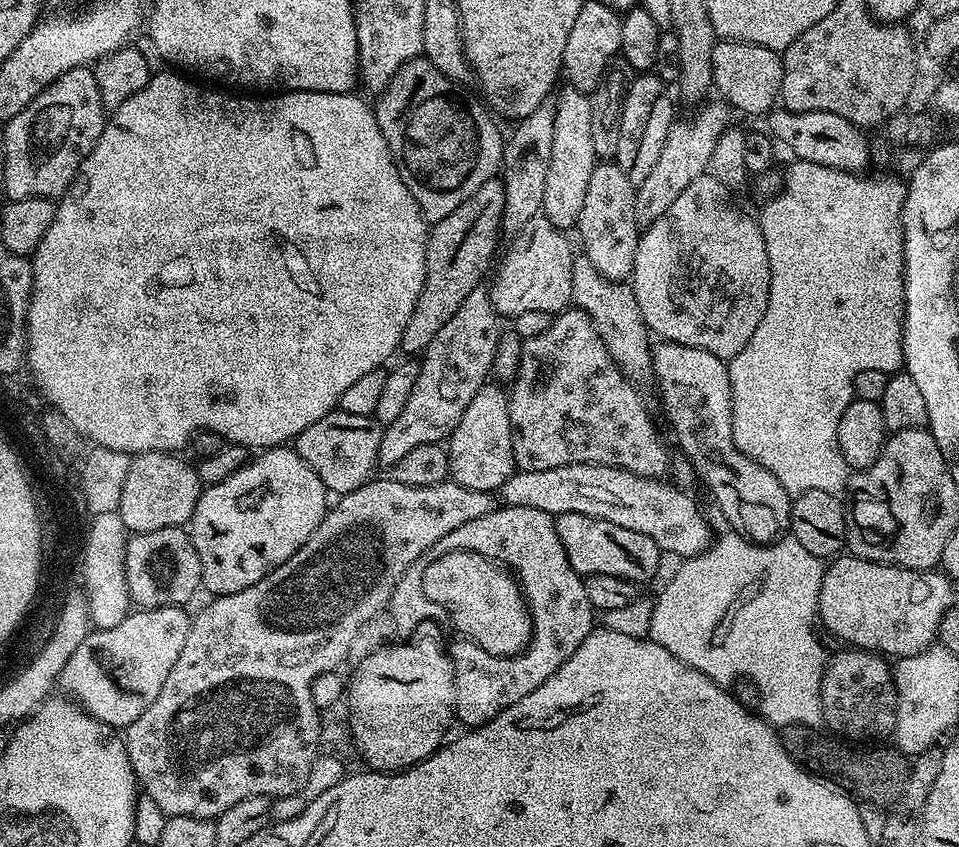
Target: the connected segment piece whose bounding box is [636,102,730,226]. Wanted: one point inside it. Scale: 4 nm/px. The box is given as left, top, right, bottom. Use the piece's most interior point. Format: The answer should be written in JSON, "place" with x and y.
{"place":[687,153]}

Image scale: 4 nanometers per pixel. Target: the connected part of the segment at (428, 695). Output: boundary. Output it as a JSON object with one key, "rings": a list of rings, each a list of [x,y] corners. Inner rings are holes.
{"rings":[[[424,640],[421,644],[408,644],[412,642],[396,642],[400,644],[388,644],[385,648],[376,648],[360,665],[356,668],[352,680],[346,684],[346,703],[348,705],[348,717],[352,727],[352,740],[356,743],[356,750],[360,753],[361,761],[369,769],[378,772],[399,772],[406,768],[412,768],[415,764],[421,764],[428,756],[433,756],[445,743],[444,735],[448,732],[448,727],[454,724],[454,705],[456,702],[456,683],[452,673],[451,655],[436,640]]]}

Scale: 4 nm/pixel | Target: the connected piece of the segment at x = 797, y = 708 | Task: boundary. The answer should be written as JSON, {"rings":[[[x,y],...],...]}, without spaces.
{"rings":[[[739,534],[727,535],[722,537],[721,540],[719,537],[709,547],[708,551],[698,556],[687,557],[681,563],[684,565],[665,582],[664,589],[657,596],[654,596],[647,639],[654,641],[658,646],[662,646],[662,650],[670,650],[670,654],[674,654],[674,658],[678,658],[682,662],[686,662],[686,666],[706,674],[715,684],[732,686],[732,683],[739,676],[745,676],[756,687],[756,696],[760,699],[759,715],[763,716],[769,724],[780,728],[799,726],[805,730],[819,729],[824,724],[824,707],[822,706],[820,691],[824,685],[826,655],[824,656],[824,644],[820,641],[821,633],[818,631],[818,613],[825,565],[822,563],[821,557],[810,554],[802,547],[802,542],[791,538],[781,538],[766,545],[753,544],[751,540]]]}

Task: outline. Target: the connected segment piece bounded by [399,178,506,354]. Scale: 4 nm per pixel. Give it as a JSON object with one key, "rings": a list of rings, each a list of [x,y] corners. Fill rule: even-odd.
{"rings":[[[503,179],[487,180],[454,210],[454,214],[446,214],[436,224],[431,225],[426,250],[426,282],[422,286],[422,294],[418,298],[418,306],[414,306],[414,314],[410,314],[410,322],[406,322],[406,330],[402,330],[399,351],[404,354],[422,354],[434,342],[438,330],[454,318],[458,306],[466,302],[466,294],[481,287],[488,267],[497,259],[496,247],[500,244],[504,227],[504,207],[506,206],[506,190]]]}

